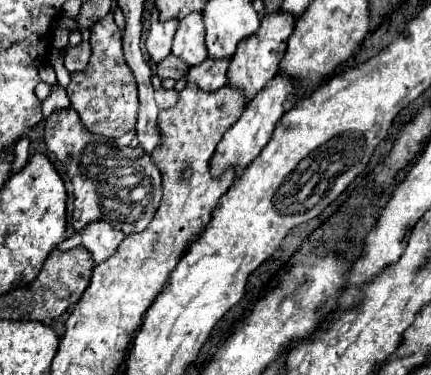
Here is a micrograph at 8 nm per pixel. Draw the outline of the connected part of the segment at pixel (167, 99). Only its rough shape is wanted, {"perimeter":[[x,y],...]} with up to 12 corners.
{"perimeter":[[159,89],[155,101],[159,109],[171,109],[179,101],[179,93]]}

